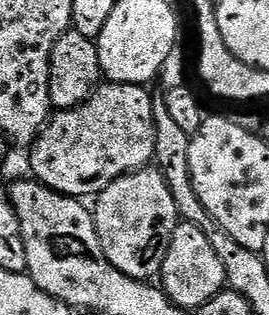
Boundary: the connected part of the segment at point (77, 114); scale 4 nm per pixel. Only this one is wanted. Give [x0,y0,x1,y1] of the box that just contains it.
[29,82,158,198]

